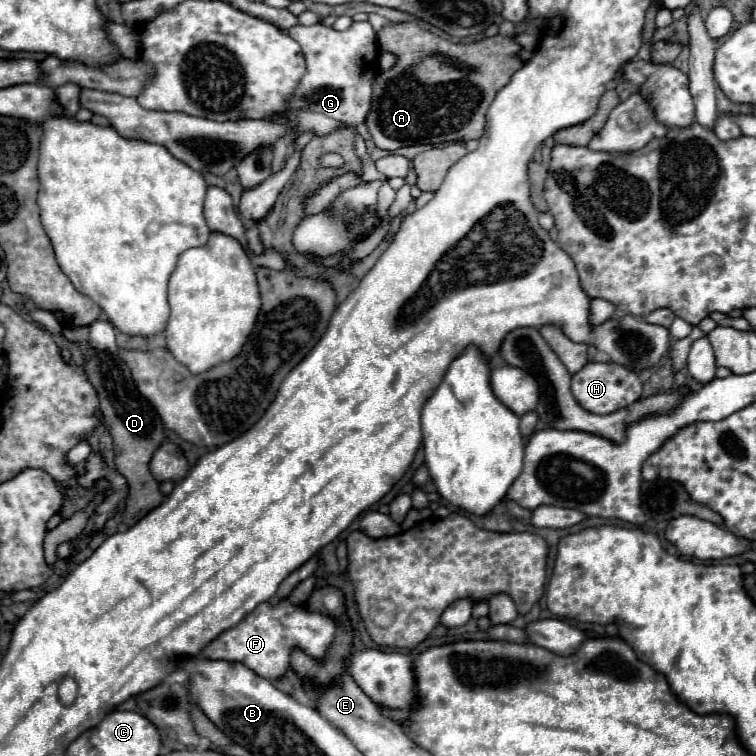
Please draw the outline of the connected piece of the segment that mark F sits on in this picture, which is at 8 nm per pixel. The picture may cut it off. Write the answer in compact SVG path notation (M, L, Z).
M282 598L276 606L268 602L260 604L238 626L222 632L214 642L210 642L202 650L202 658L242 662L266 680L280 680L290 668L290 654L294 648L300 648L316 662L322 662L322 658L326 658L330 644L334 642L334 636L336 622L330 616L318 614L304 604L290 604L288 598Z

